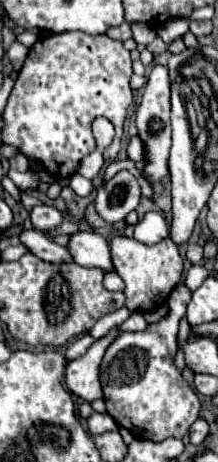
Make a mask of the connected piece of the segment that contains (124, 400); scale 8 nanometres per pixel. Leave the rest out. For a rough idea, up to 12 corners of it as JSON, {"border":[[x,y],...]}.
{"border":[[191,291],[121,333],[101,363],[107,413],[137,439],[181,439],[199,417],[173,365]]}

